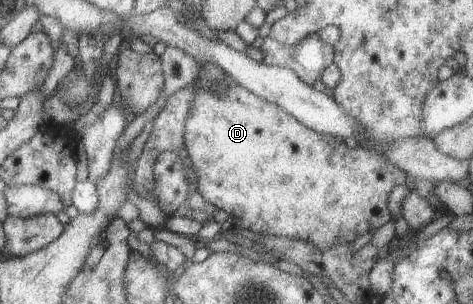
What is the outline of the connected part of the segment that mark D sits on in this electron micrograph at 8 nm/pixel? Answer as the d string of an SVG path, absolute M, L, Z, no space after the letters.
M214 63L199 64L199 66L201 68L199 78L192 83L193 104L190 105L190 112L185 121L184 145L190 166L198 173L197 191L204 200L207 200L216 208L221 208L228 216L231 216L235 228L246 233L282 235L288 238L300 239L313 244L321 251L326 251L344 242L352 244L361 234L366 234L370 230L376 230L380 226L388 224L388 222L394 222L396 241L406 239L412 234L412 228L406 222L406 219L404 217L395 219L388 209L388 196L390 196L390 193L398 184L405 184L407 174L403 170L399 170L398 167L395 167L382 153L367 149L366 147L356 146L352 142L338 141L332 135L322 134L304 127L297 118L287 114L280 106L276 106L274 103L268 102L266 99L240 86L230 75L224 73L222 69L216 68Z

